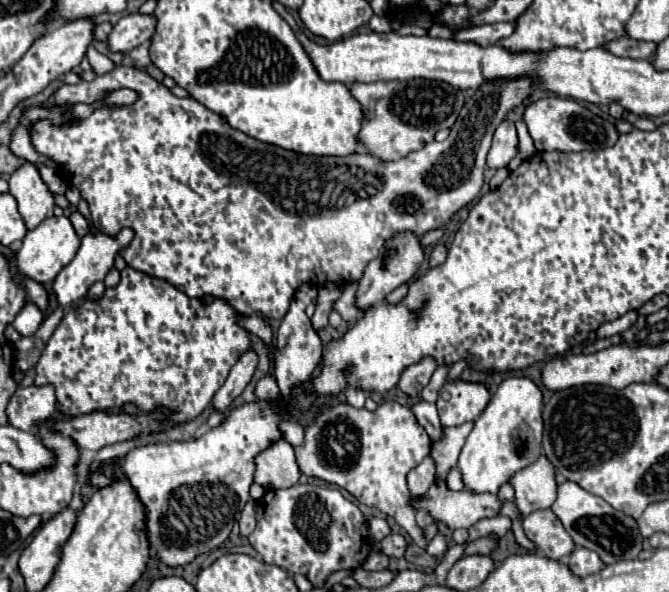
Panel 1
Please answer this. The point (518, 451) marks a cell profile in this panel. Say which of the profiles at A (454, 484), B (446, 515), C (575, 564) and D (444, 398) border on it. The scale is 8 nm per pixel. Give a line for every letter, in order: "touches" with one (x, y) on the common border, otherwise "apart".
A: touches (461, 476)
B: touches (481, 492)
C: apart
D: touches (484, 407)

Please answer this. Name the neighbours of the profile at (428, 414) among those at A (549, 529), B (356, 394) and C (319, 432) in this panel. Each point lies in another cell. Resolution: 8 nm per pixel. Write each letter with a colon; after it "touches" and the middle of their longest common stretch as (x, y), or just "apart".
A: apart
B: apart
C: touches (420, 423)

